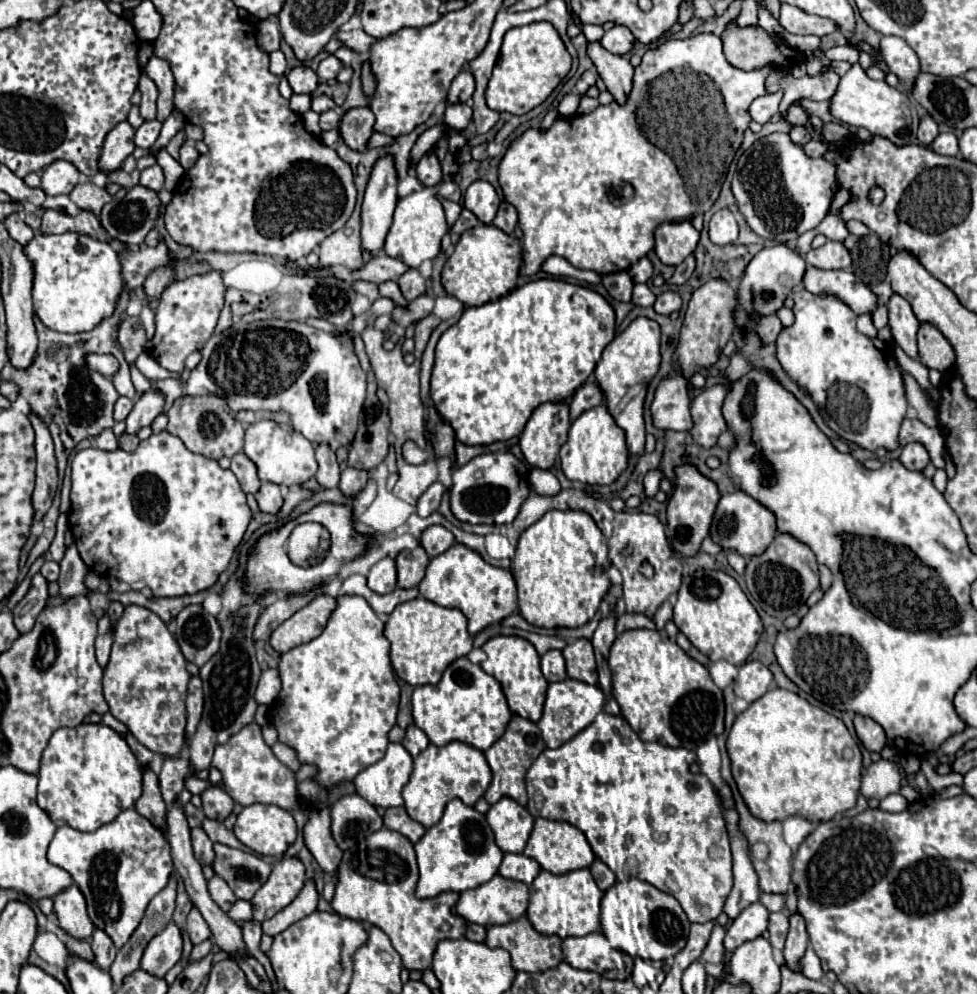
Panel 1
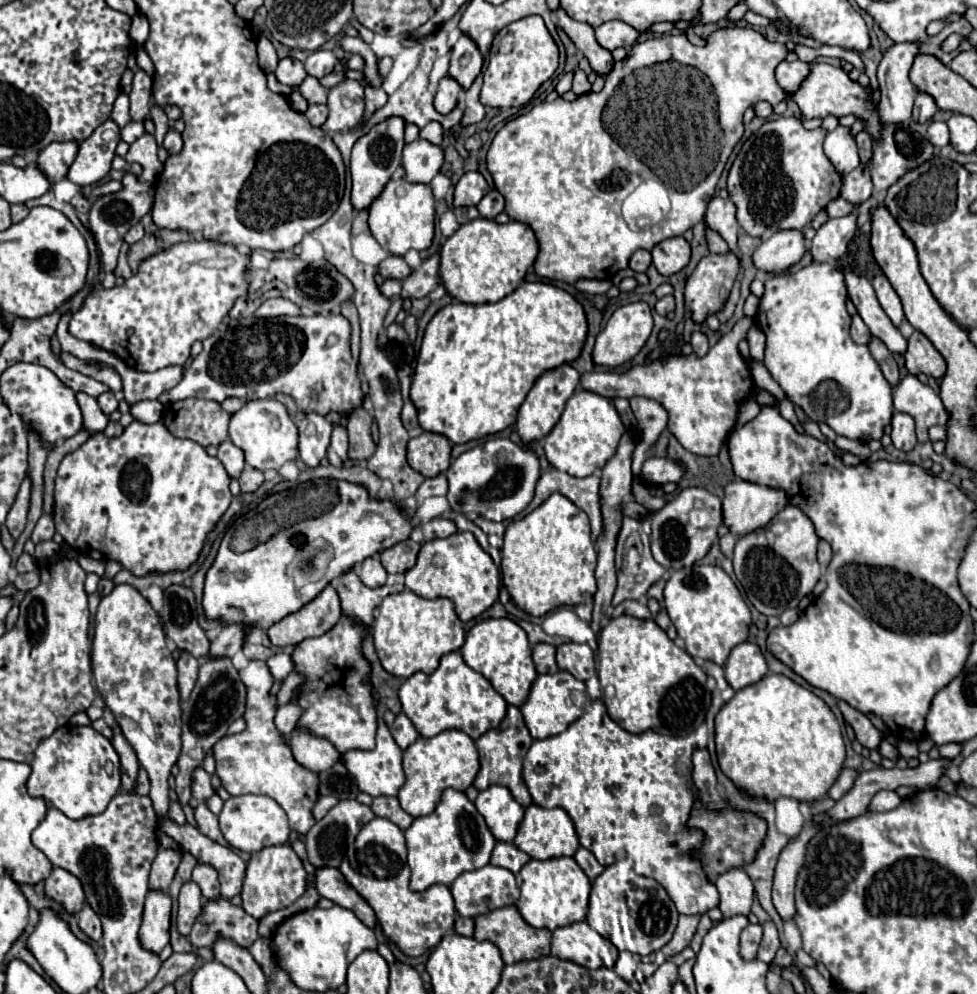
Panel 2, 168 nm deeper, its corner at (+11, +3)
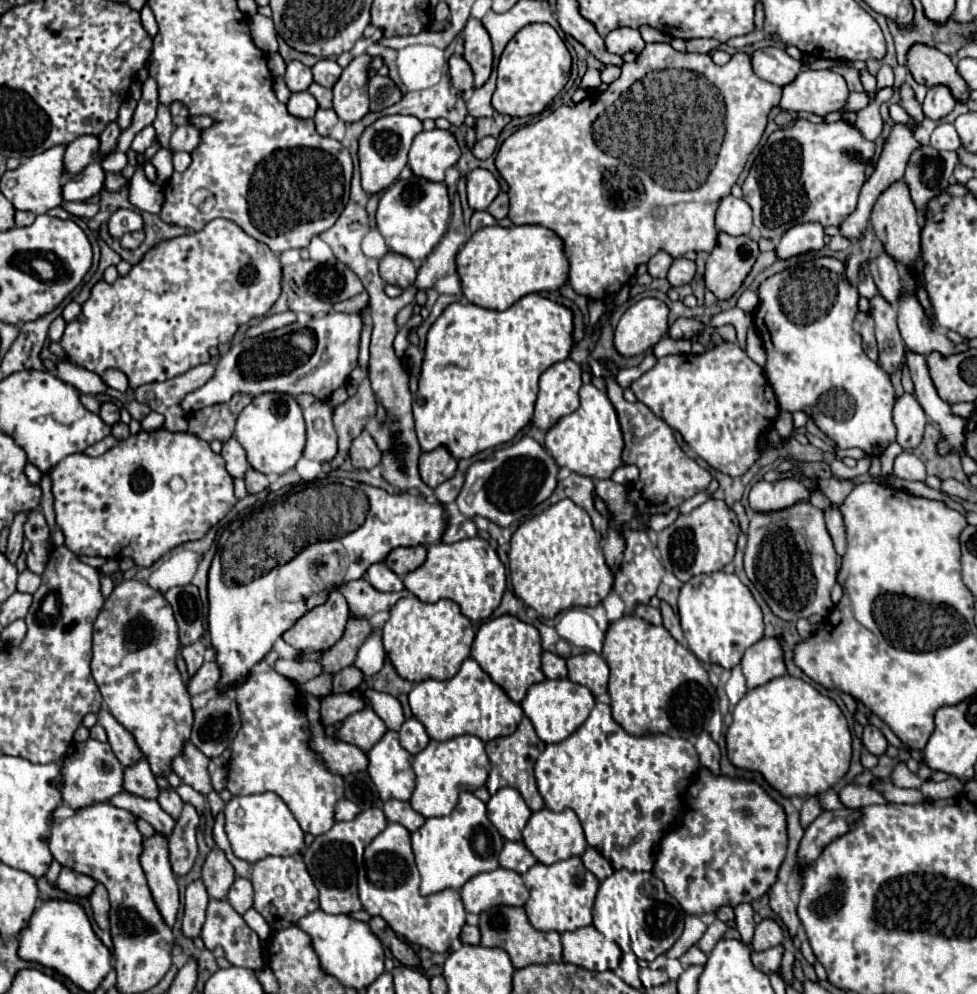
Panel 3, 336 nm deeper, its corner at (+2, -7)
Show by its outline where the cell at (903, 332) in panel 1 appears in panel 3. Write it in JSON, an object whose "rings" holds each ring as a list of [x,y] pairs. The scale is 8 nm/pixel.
{"rings":[[[881,253],[879,257],[871,259],[867,267],[875,279],[881,297],[885,297],[891,305],[895,305],[897,293],[901,293],[901,269],[897,267],[897,263],[887,253]]]}

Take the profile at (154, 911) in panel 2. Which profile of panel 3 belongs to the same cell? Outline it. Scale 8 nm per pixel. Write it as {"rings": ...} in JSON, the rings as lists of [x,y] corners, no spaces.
{"rings":[[[157,833],[151,839],[145,839],[143,843],[143,855],[141,855],[141,865],[147,875],[149,889],[153,893],[155,905],[163,917],[163,921],[173,927],[177,921],[177,911],[179,911],[179,893],[177,893],[177,883],[175,875],[169,865],[169,849],[167,849],[167,839]]]}

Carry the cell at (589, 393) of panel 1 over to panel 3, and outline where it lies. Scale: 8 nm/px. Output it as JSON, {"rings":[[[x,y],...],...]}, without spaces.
{"rings":[[[721,343],[703,355],[667,355],[657,361],[653,369],[643,373],[631,383],[637,401],[645,403],[657,417],[661,417],[671,429],[679,431],[685,443],[705,459],[713,469],[727,473],[731,477],[741,477],[753,461],[759,457],[759,437],[765,429],[775,423],[779,405],[763,369],[747,357],[747,353],[737,343]]]}

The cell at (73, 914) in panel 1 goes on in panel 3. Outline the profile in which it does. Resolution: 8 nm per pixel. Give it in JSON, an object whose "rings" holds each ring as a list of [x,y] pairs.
{"rings":[[[61,869],[61,875],[57,879],[57,887],[71,897],[89,897],[93,893],[95,885],[97,883],[91,877],[75,873],[71,869]]]}

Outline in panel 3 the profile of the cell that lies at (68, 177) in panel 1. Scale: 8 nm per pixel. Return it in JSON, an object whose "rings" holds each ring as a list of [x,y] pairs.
{"rings":[[[91,135],[77,137],[65,149],[63,167],[69,175],[77,175],[77,173],[81,173],[81,169],[85,169],[85,165],[89,165],[95,159],[97,153],[99,153],[99,139],[97,137],[91,137]]]}

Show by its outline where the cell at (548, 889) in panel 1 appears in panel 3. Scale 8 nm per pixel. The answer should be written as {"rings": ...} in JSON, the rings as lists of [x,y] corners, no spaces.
{"rings":[[[579,857],[557,861],[553,865],[537,863],[523,875],[523,881],[531,891],[531,897],[525,903],[525,911],[527,911],[529,923],[537,931],[565,933],[565,931],[575,931],[591,925],[591,911],[599,889],[599,881],[593,877],[593,873],[589,873],[581,865]]]}

